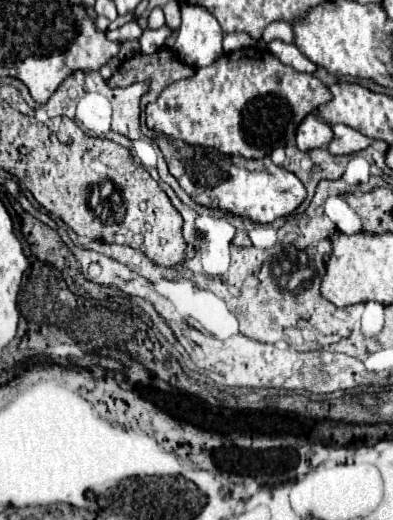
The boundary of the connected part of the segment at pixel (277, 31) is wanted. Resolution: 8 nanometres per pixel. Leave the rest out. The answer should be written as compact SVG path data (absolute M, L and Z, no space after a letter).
M272 22L264 34L262 34L262 40L264 42L272 42L272 40L282 40L282 42L292 42L294 40L294 30L292 30L292 24L288 22Z

